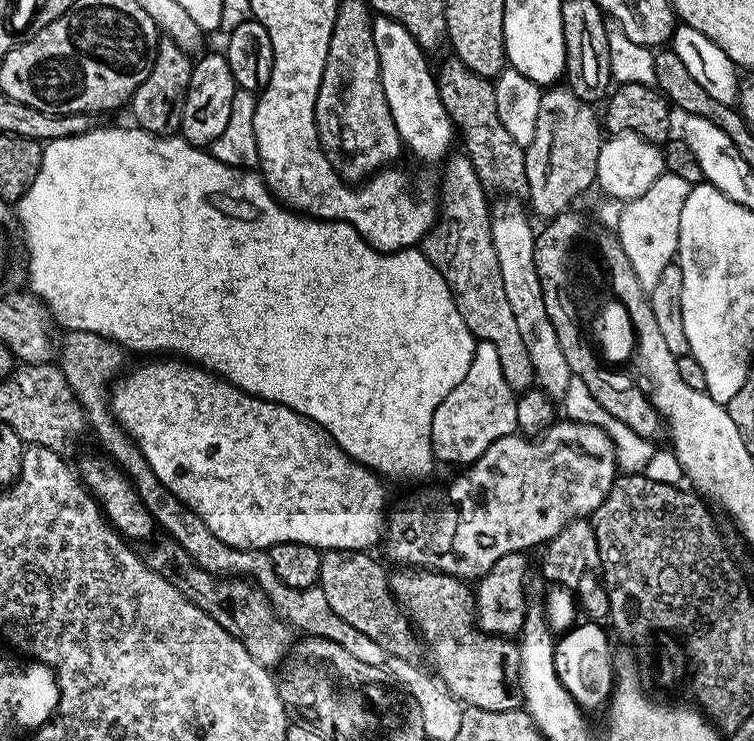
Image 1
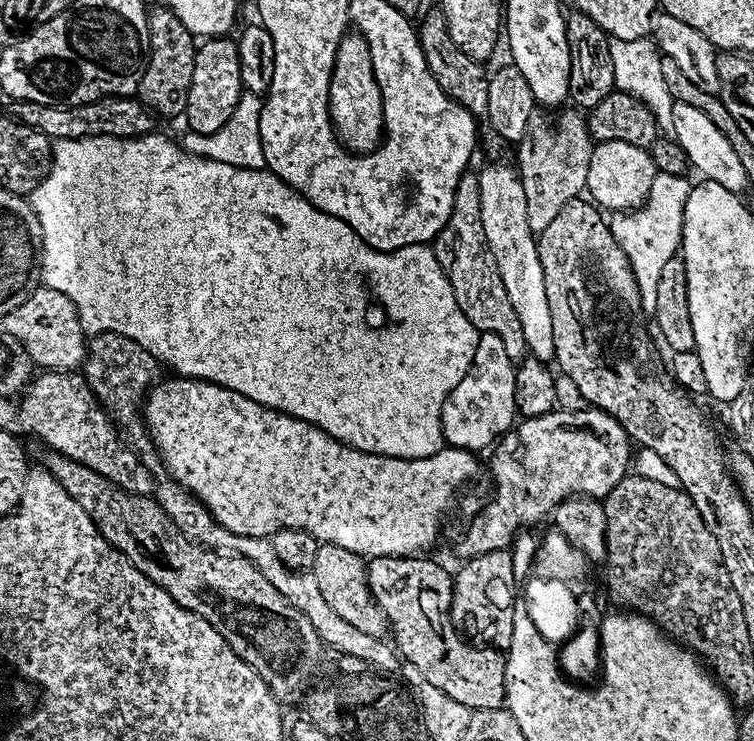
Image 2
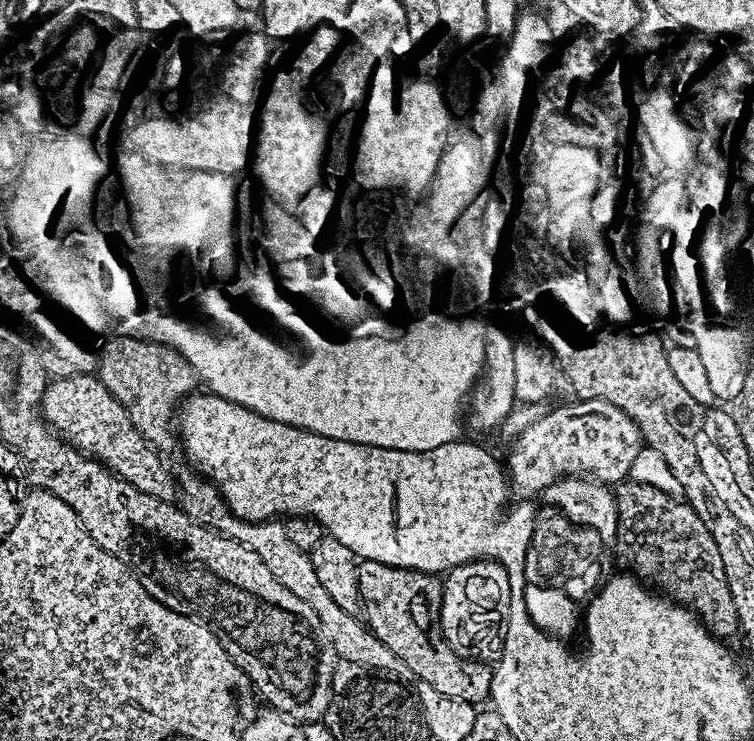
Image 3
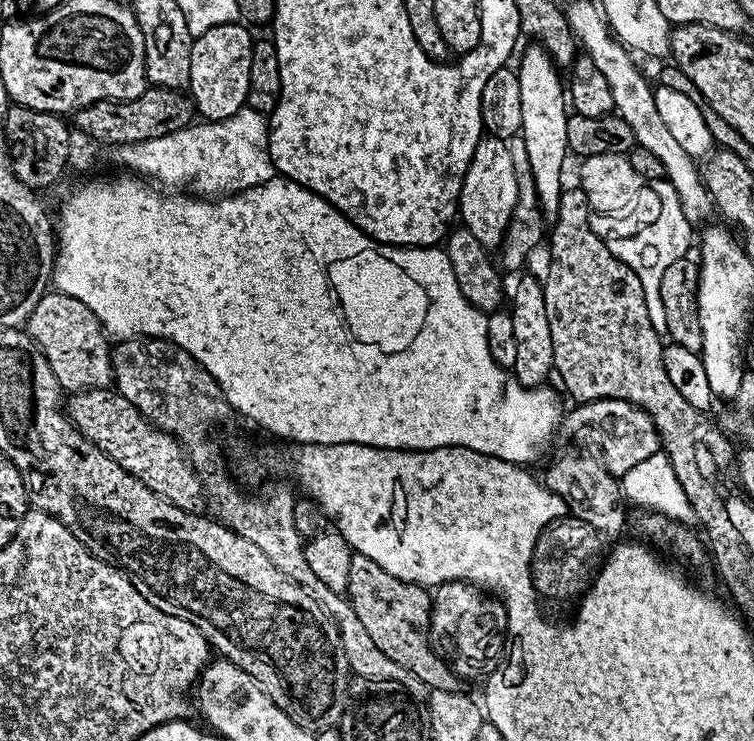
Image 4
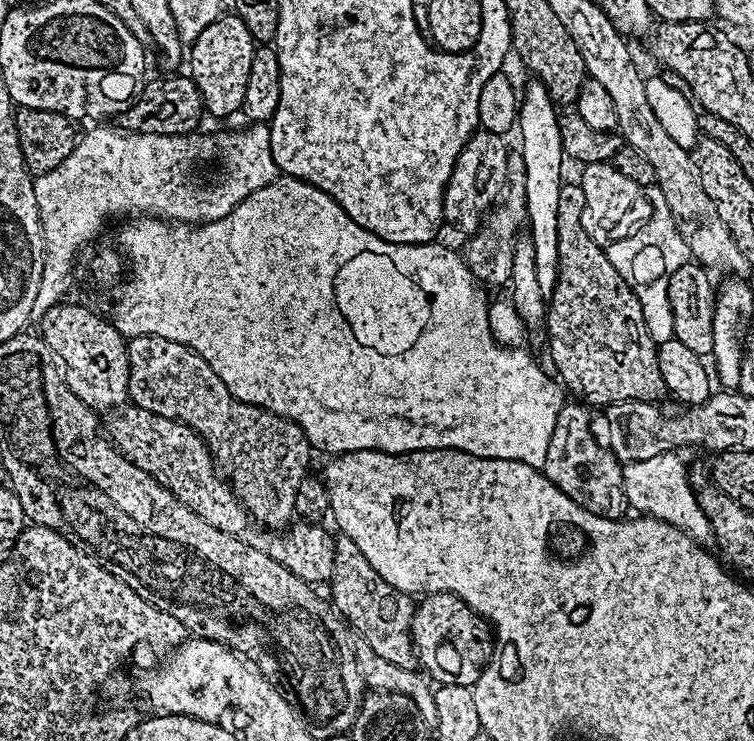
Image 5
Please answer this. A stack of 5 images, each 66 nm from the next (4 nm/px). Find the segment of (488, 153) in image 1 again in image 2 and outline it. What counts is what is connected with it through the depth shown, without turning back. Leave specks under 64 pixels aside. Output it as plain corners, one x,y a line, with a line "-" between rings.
439,10
426,12
419,17
421,20
420,24
418,20
418,35
420,37
420,45
422,46
422,54
426,58
426,66
434,78
434,82
438,82
441,90
454,103
460,104
473,116
477,118
487,117
488,103
490,102
489,69
484,69
487,67
481,61
470,58
470,54
465,54
455,44
454,38
450,38
443,12

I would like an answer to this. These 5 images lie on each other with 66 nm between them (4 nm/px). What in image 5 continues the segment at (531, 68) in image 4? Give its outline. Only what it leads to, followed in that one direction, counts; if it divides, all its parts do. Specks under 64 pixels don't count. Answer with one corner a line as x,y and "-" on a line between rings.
532,82
528,89
523,89
522,99
518,104
518,133
520,132
520,156
524,159
522,178
526,182
526,210
530,221
530,235
534,242
534,266
538,266
538,287
544,297
551,297
556,289
556,267
558,266
558,198
562,177
560,171
566,165
562,134
560,133
561,117
556,116
558,111
551,94
545,84

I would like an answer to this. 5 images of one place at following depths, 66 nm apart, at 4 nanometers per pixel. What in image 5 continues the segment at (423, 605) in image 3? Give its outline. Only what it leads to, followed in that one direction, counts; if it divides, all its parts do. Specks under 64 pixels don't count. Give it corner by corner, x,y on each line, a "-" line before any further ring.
343,534
336,536
336,554
330,587
332,587
330,600
336,611
346,621
347,627
355,635
357,632
360,635
359,639
368,644
370,650
374,650
374,654
386,658
386,662
394,662
394,666
402,666
403,668
417,667
416,649
412,647
412,616
416,613
416,604
413,597
407,592
387,584
376,573
374,566
370,566
370,562
366,562
366,554
362,554
362,550
358,550
355,542

